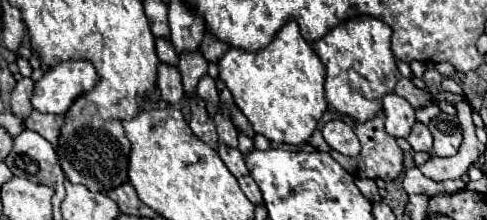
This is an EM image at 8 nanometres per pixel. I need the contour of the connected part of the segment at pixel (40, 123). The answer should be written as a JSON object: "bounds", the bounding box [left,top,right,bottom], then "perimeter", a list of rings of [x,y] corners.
{"bounds":[25,111,63,145],"perimeter":[[[33,111],[25,119],[25,129],[31,129],[41,137],[45,137],[51,145],[57,145],[57,133],[59,133],[61,121],[63,121],[63,115],[43,115]]]}

